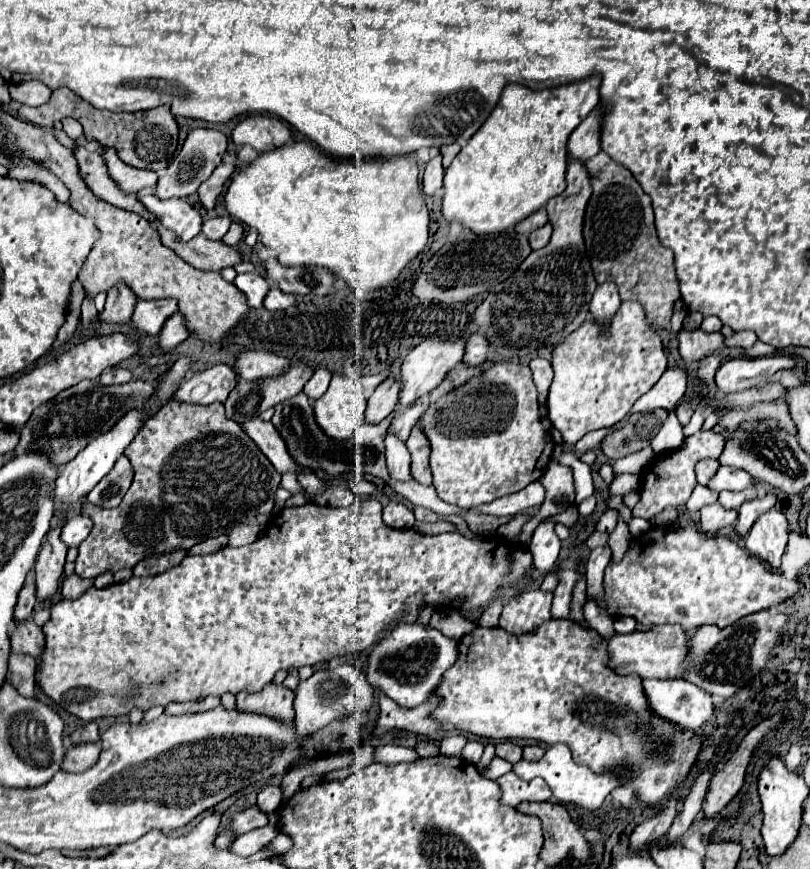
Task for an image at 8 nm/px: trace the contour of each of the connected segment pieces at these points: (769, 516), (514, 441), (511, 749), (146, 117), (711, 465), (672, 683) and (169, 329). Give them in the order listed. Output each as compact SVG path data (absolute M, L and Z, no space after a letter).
M768 510L766 514L762 514L752 530L746 536L746 548L766 560L768 564L772 564L772 568L780 566L780 558L784 554L786 542L788 542L788 520L782 512L778 510Z
M500 362L482 372L482 376L468 380L448 396L434 402L420 418L422 428L430 440L432 456L430 468L434 476L434 488L438 496L460 508L472 508L484 502L492 502L500 496L514 494L538 480L548 464L554 450L552 436L542 428L536 400L536 386L528 366Z
M500 742L500 744L496 744L496 756L516 764L518 760L522 760L522 748L512 742Z
M58 88L58 90L54 90L52 98L44 106L34 108L22 105L18 115L20 118L24 118L36 126L44 126L44 128L52 128L52 124L56 120L72 116L84 126L84 136L88 140L96 138L102 146L114 146L120 160L134 168L148 168L148 170L156 170L156 172L164 170L170 164L170 160L176 152L176 144L178 144L178 124L176 124L174 116L170 114L168 104L162 104L160 108L152 108L152 110L140 110L134 114L112 114L108 110L96 110L94 106L86 104L86 100L82 100L74 92L70 92L70 88Z
M702 460L702 462L698 462L698 466L696 466L698 484L706 486L710 482L710 476L714 476L714 472L718 472L718 468L720 468L718 460Z
M644 680L644 692L652 710L692 732L714 714L714 696L686 680Z
M174 314L170 316L170 320L166 320L166 324L162 326L162 332L158 334L158 346L162 350L172 350L176 344L180 344L182 340L186 340L190 336L190 332L186 330L184 322L182 322L182 316L180 314Z

